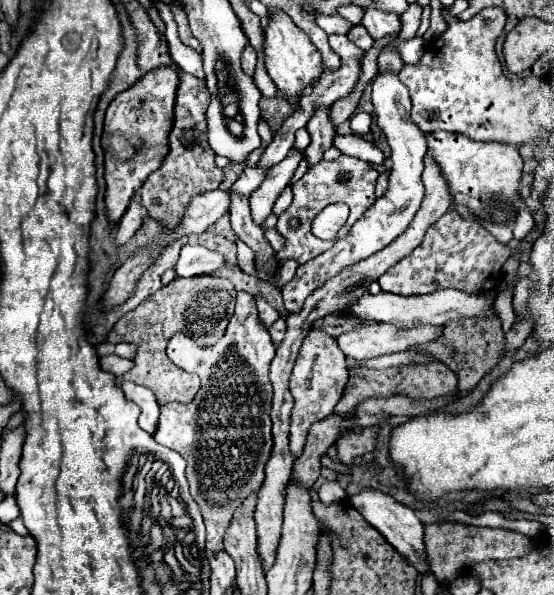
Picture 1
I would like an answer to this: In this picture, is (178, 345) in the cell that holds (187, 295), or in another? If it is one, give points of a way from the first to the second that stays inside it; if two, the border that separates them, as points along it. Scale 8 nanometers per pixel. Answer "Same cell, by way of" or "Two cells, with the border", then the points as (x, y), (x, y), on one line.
Two cells, with the border (200, 379), (198, 374), (173, 366), (172, 360), (166, 351), (169, 340), (177, 332), (185, 333), (195, 340)

